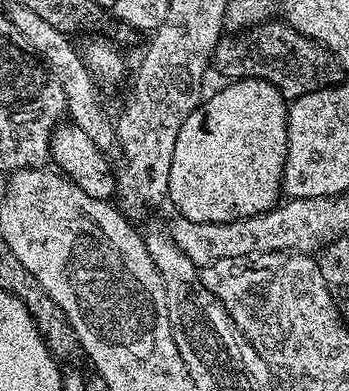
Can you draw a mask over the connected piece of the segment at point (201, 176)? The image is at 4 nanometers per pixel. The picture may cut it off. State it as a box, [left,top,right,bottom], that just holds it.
[167,77,289,223]

